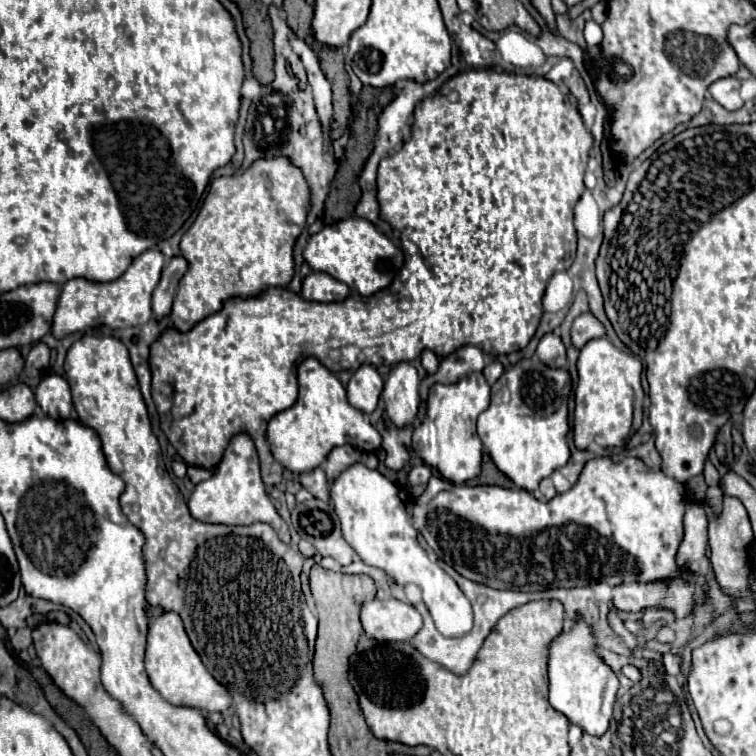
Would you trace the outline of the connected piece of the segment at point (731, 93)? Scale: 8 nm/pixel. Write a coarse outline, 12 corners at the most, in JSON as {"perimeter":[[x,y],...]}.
{"perimeter":[[735,76],[721,78],[709,92],[723,108],[739,110],[745,104]]}

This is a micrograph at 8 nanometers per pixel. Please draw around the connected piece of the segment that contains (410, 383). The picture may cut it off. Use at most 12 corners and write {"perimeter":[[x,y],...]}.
{"perimeter":[[409,362],[393,366],[383,400],[395,426],[419,410],[419,374]]}

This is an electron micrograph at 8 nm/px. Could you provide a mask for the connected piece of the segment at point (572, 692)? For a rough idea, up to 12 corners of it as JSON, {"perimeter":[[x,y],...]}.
{"perimeter":[[581,618],[551,642],[549,702],[593,736],[617,676]]}

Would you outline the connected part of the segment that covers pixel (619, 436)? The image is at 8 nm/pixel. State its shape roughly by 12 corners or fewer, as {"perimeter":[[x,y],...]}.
{"perimeter":[[607,338],[581,348],[575,446],[623,448],[643,364]]}

